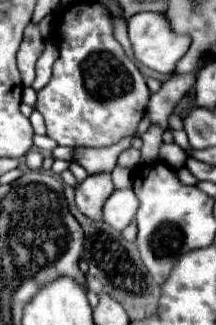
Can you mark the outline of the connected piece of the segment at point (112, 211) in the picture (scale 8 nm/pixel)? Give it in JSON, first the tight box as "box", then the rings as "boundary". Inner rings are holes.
{"box":[104,189,140,231],"boundary":[[[132,189],[114,191],[104,205],[104,221],[116,231],[124,231],[136,217],[140,203]]]}

